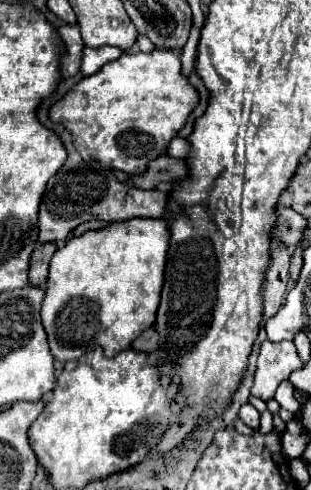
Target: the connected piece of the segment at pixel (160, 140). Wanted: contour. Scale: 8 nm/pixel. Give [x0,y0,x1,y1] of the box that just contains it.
[51,48,199,174]

